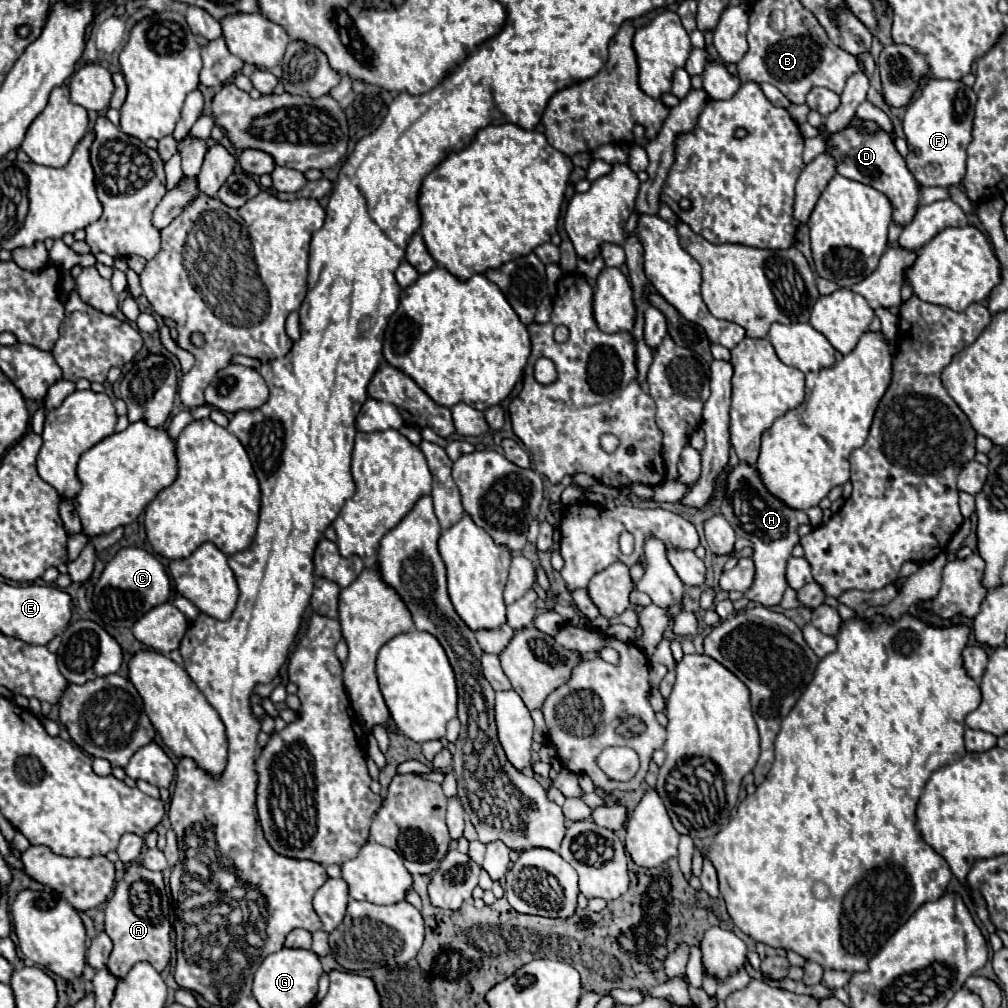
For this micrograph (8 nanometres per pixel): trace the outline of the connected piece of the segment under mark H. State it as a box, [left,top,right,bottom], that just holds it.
[721,464,809,606]

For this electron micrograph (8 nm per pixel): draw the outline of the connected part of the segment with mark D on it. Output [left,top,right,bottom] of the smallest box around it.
[827,120,919,226]

